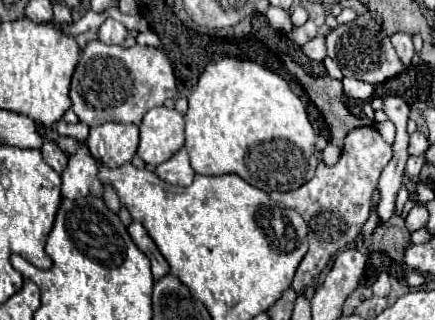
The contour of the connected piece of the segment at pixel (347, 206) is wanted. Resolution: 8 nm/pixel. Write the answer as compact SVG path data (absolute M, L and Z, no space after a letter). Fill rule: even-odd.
M358 127L346 135L342 157L336 165L328 167L324 165L324 161L320 161L316 167L316 175L300 189L288 191L288 193L278 193L278 191L272 193L272 199L276 203L282 203L298 211L302 219L308 223L310 249L304 255L300 267L296 269L296 275L292 281L296 291L302 291L304 287L308 287L326 267L330 257L336 255L340 247L346 247L360 235L360 229L370 215L372 191L376 189L378 177L390 159L392 159L392 147L382 139L378 129Z

